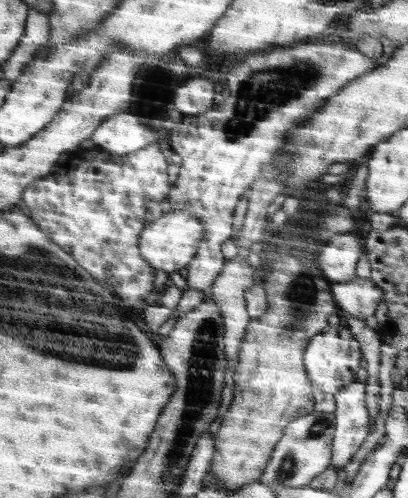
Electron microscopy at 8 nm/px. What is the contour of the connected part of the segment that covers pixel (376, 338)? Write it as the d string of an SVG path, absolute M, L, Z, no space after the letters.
M342 312L339 321L346 324L362 345L364 358L368 362L368 379L366 379L367 408L370 409L371 427L374 427L376 416L380 412L380 379L379 369L382 363L383 339L380 331L370 329L362 316L350 312Z

